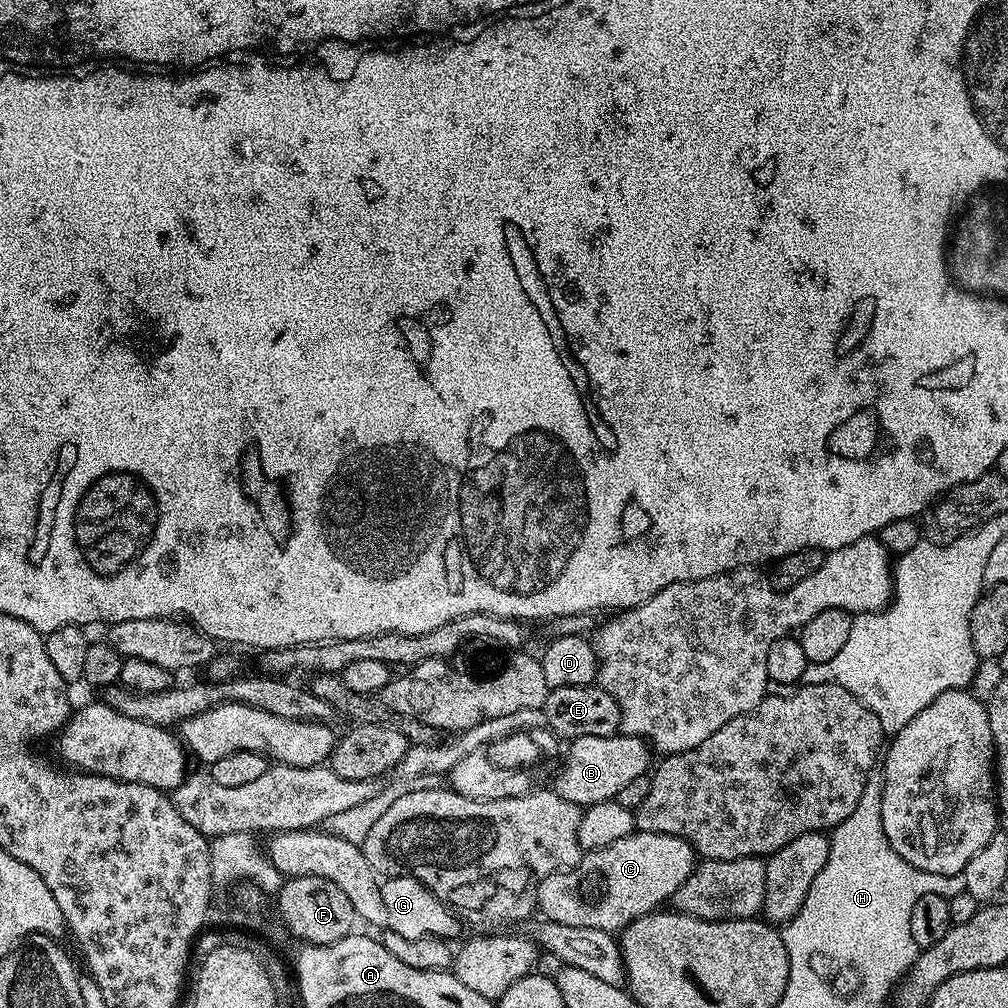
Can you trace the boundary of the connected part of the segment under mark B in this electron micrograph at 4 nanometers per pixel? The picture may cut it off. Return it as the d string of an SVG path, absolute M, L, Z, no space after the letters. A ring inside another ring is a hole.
M617 734L615 736L583 736L571 741L567 745L568 757L564 760L564 765L560 768L560 777L554 784L555 792L566 802L574 802L581 806L606 802L617 799L626 790L629 782L634 782L634 778L645 775L648 768L648 752L650 748L639 736L626 736Z

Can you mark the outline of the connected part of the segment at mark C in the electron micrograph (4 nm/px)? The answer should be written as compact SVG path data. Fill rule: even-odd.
M633 830L626 838L618 838L618 842L610 842L610 846L602 850L584 852L574 867L547 876L536 889L538 912L543 919L553 920L562 926L594 927L595 930L616 934L647 912L655 912L667 905L678 886L690 878L697 863L698 857L690 842L670 834Z

